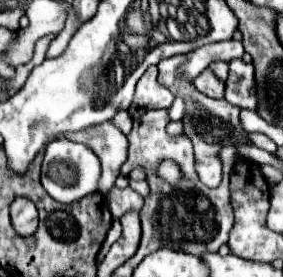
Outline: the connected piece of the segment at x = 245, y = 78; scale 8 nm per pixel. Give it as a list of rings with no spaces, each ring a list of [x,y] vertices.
[[[234,59],[228,63],[230,75],[226,79],[224,99],[242,109],[256,109],[256,85],[254,85],[254,67],[244,63],[242,59]]]

